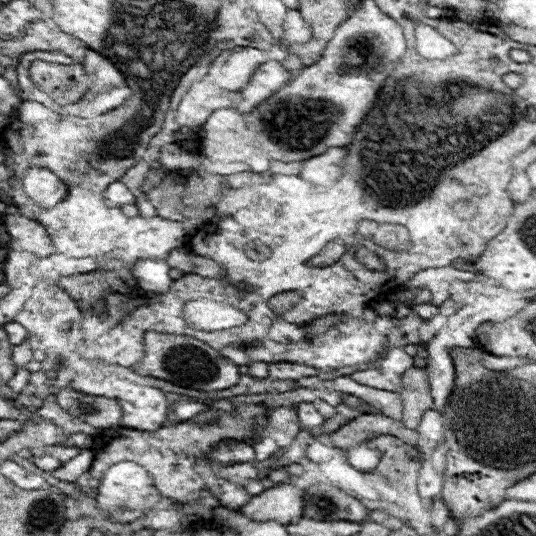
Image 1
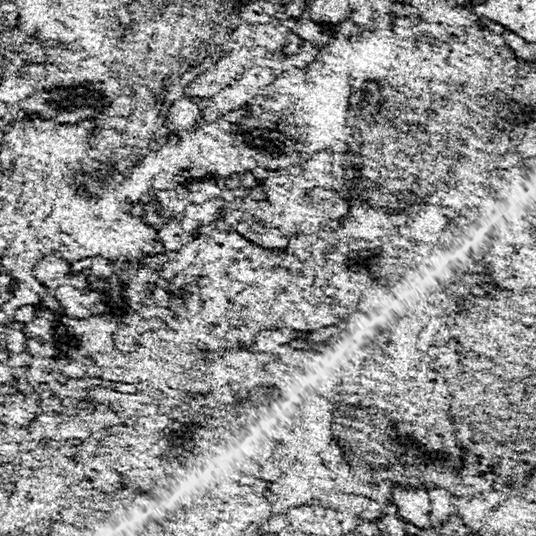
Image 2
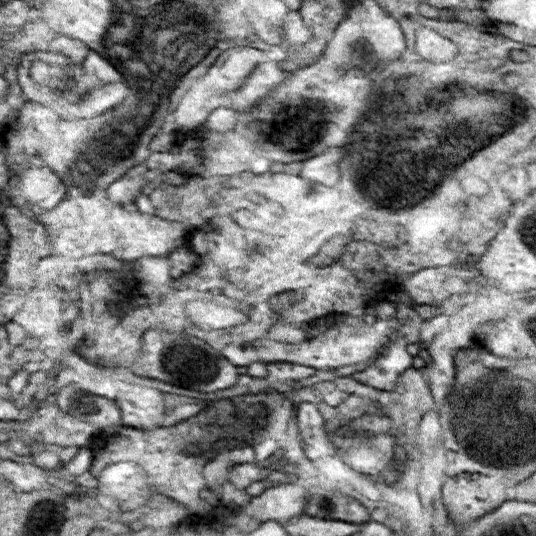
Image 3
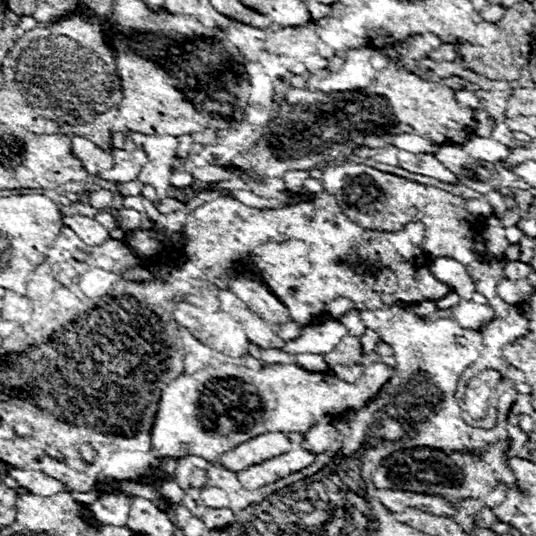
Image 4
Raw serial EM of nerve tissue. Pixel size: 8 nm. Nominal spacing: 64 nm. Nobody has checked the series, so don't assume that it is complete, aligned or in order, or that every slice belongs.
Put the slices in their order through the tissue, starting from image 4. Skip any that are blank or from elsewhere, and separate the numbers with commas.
4, 2, 3, 1

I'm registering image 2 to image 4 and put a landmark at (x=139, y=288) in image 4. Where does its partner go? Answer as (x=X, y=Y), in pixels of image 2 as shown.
(x=384, y=227)

